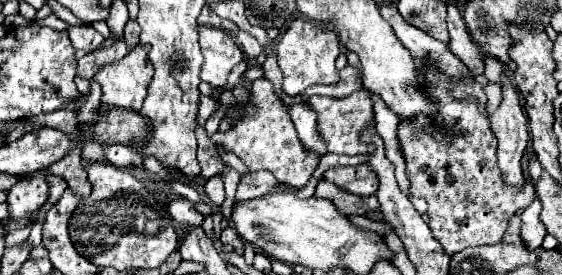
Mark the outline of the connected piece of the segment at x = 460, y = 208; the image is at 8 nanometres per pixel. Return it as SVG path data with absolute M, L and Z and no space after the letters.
M431 72L423 74L431 80L435 96L439 96L439 124L455 128L455 144L443 148L441 144L435 144L423 128L415 128L415 124L399 124L399 140L407 162L407 176L411 180L411 196L425 198L433 238L449 256L469 246L497 244L507 230L509 218L519 208L527 208L533 202L535 186L531 180L525 180L523 186L505 184L501 170L497 168L497 140L491 132L489 118L479 114L475 100L467 100L467 104L463 104L463 100L451 100L439 76L431 76Z

